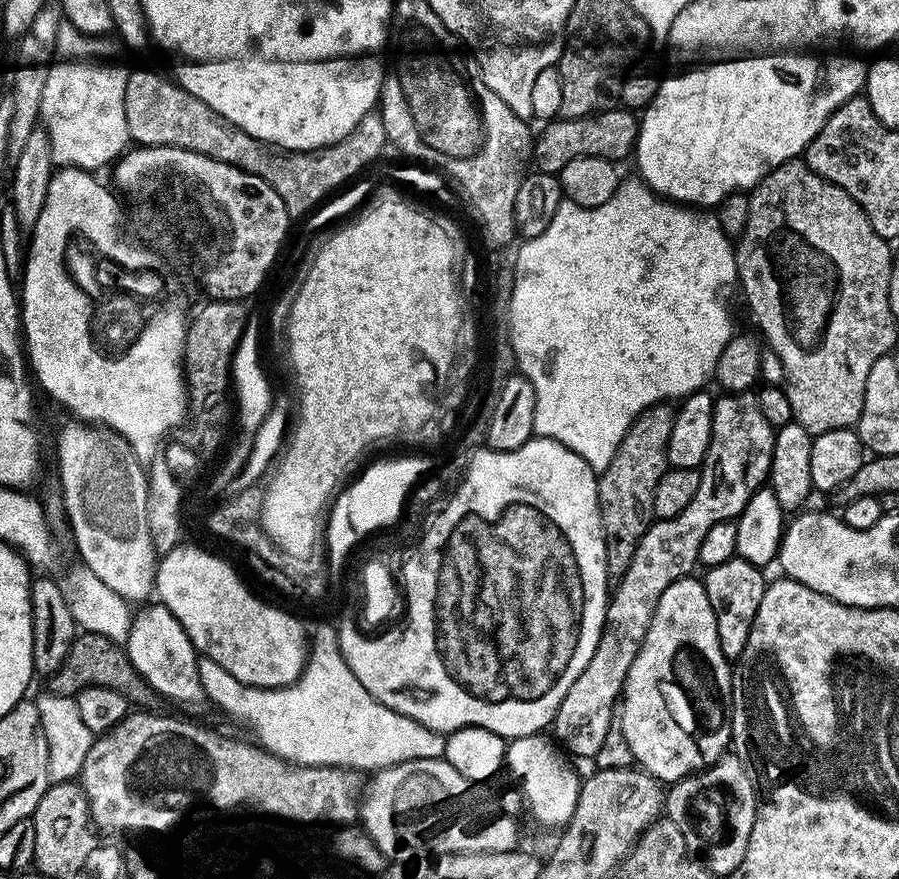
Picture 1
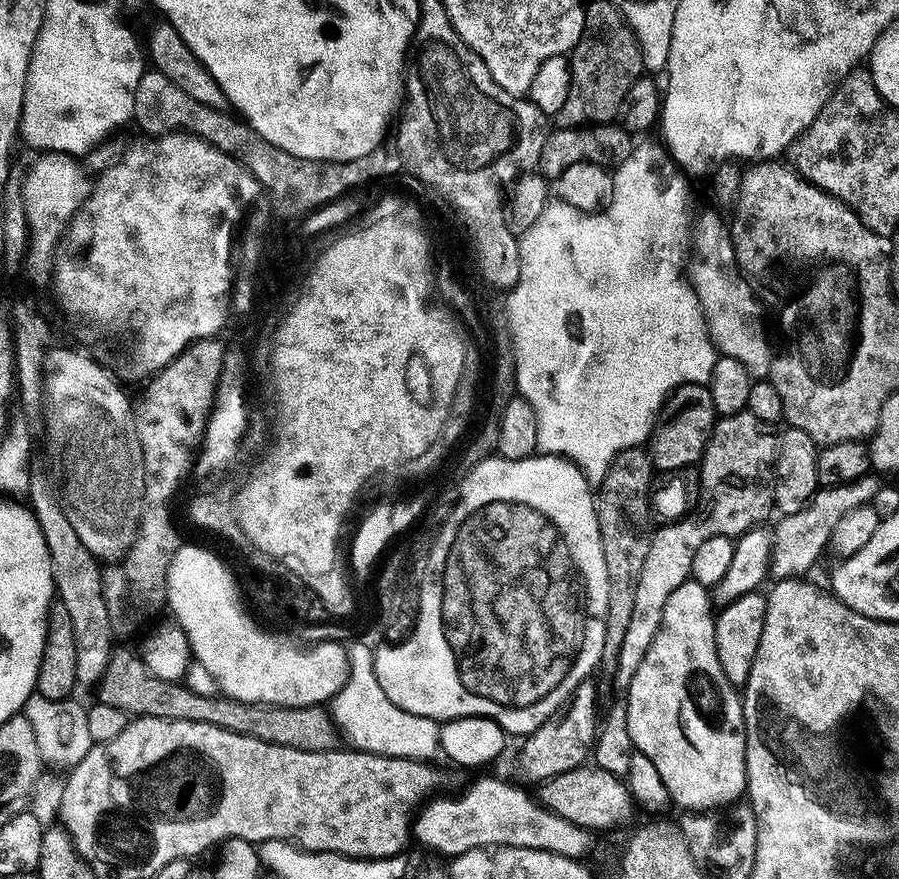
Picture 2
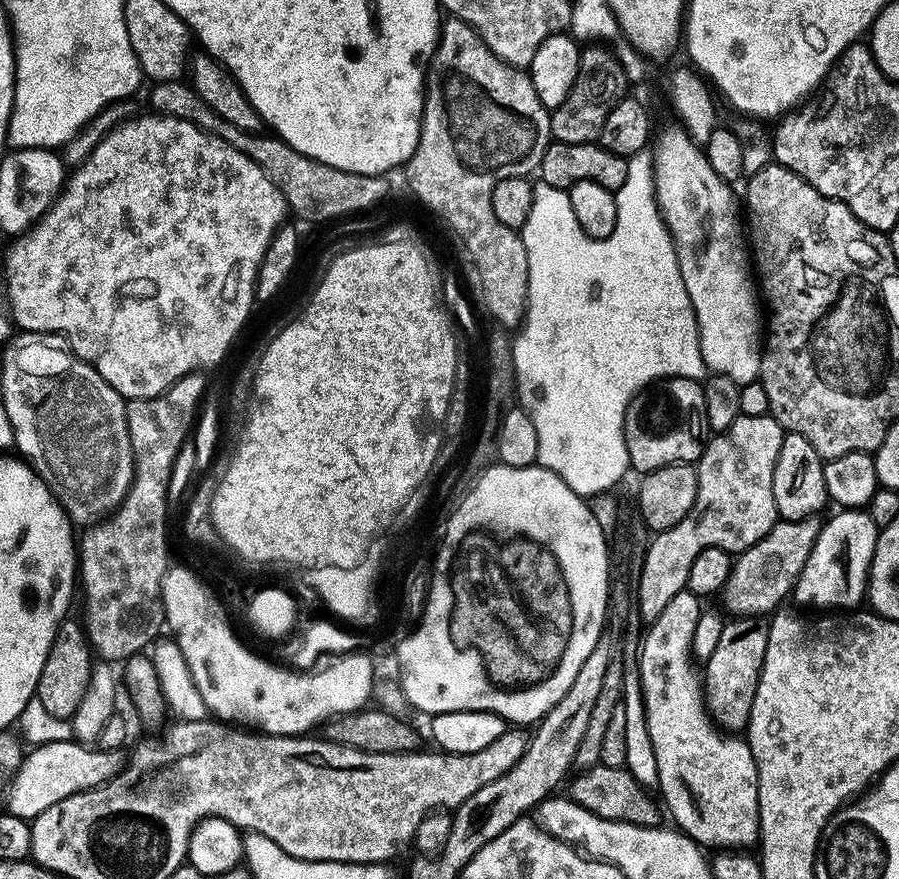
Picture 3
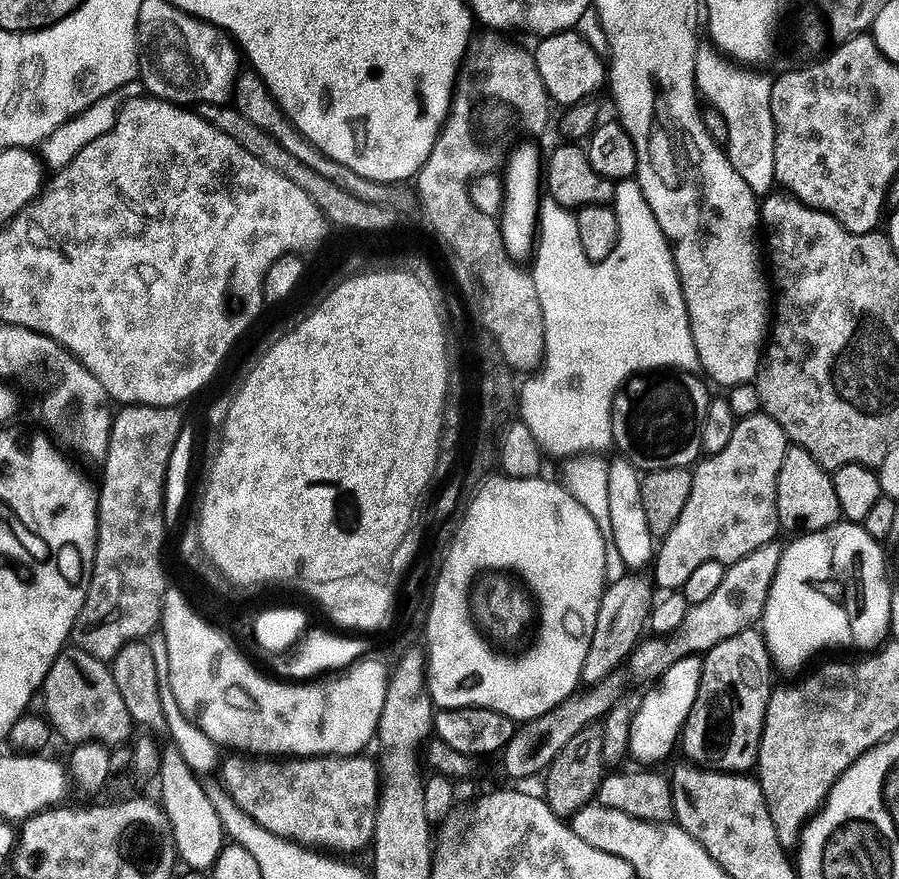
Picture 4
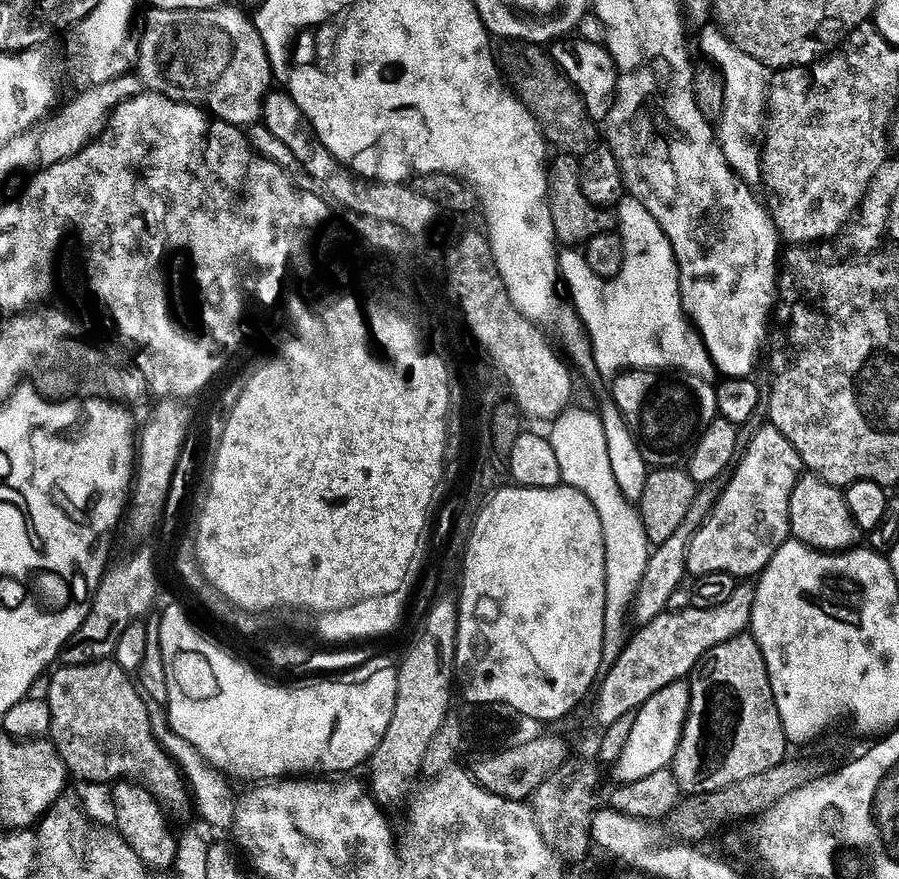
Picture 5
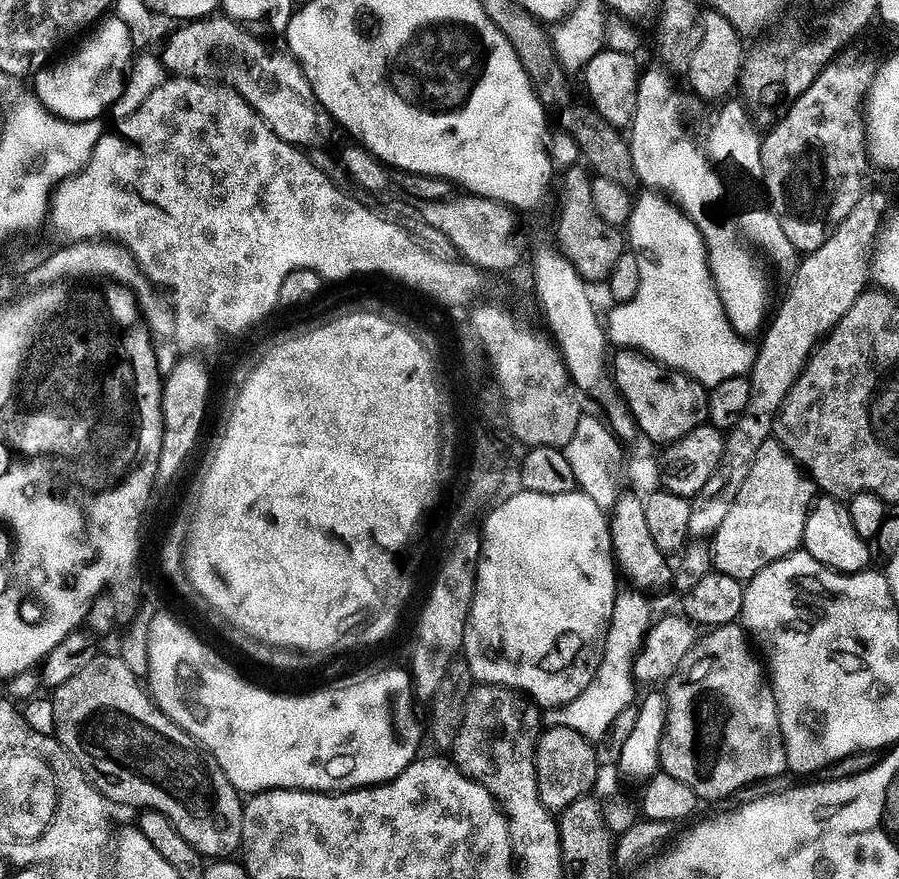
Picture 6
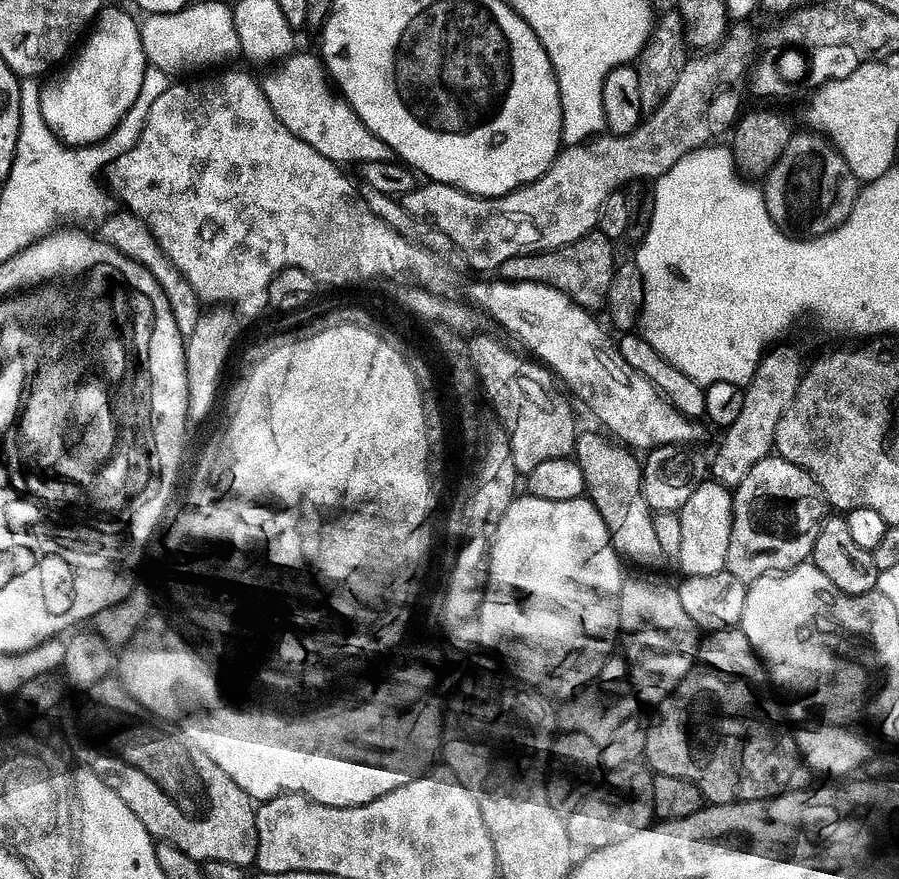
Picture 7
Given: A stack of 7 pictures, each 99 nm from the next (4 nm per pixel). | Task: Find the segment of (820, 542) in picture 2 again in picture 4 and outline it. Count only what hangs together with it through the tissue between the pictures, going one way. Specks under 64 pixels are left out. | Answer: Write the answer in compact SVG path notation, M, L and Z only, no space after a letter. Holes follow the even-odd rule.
M779 543L767 544L742 562L727 565L726 582L722 582L722 587L707 602L691 605L686 622L682 622L676 632L637 644L630 656L633 674L640 680L655 682L680 659L707 654L714 646L726 642L726 638L734 638L734 634L756 628L763 621L770 588L774 586L783 554L784 548Z

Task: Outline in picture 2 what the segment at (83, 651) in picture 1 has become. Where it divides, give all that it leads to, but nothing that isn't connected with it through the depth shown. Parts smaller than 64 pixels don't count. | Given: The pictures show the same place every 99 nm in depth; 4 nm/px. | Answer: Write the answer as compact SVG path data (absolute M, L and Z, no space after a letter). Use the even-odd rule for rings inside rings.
M117 647L112 653L105 676L98 685L99 703L112 706L124 711L129 718L162 718L170 722L202 722L206 726L218 726L222 730L230 730L234 734L242 734L246 738L258 738L262 742L270 742L274 746L286 746L294 750L306 750L307 752L335 752L341 747L342 737L331 713L323 707L314 708L274 708L271 704L247 704L237 700L229 700L223 694L215 696L202 696L194 694L188 688L187 683L158 678L146 666L143 655L131 652L128 648Z

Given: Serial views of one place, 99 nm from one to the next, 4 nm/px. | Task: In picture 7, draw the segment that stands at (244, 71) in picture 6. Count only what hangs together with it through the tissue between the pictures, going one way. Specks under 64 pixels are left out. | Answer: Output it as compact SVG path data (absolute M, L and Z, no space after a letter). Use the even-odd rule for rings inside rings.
M296 52L275 67L267 79L263 79L262 87L275 116L300 141L338 165L389 163L391 148L373 134L348 101L331 88L323 63L313 56Z

